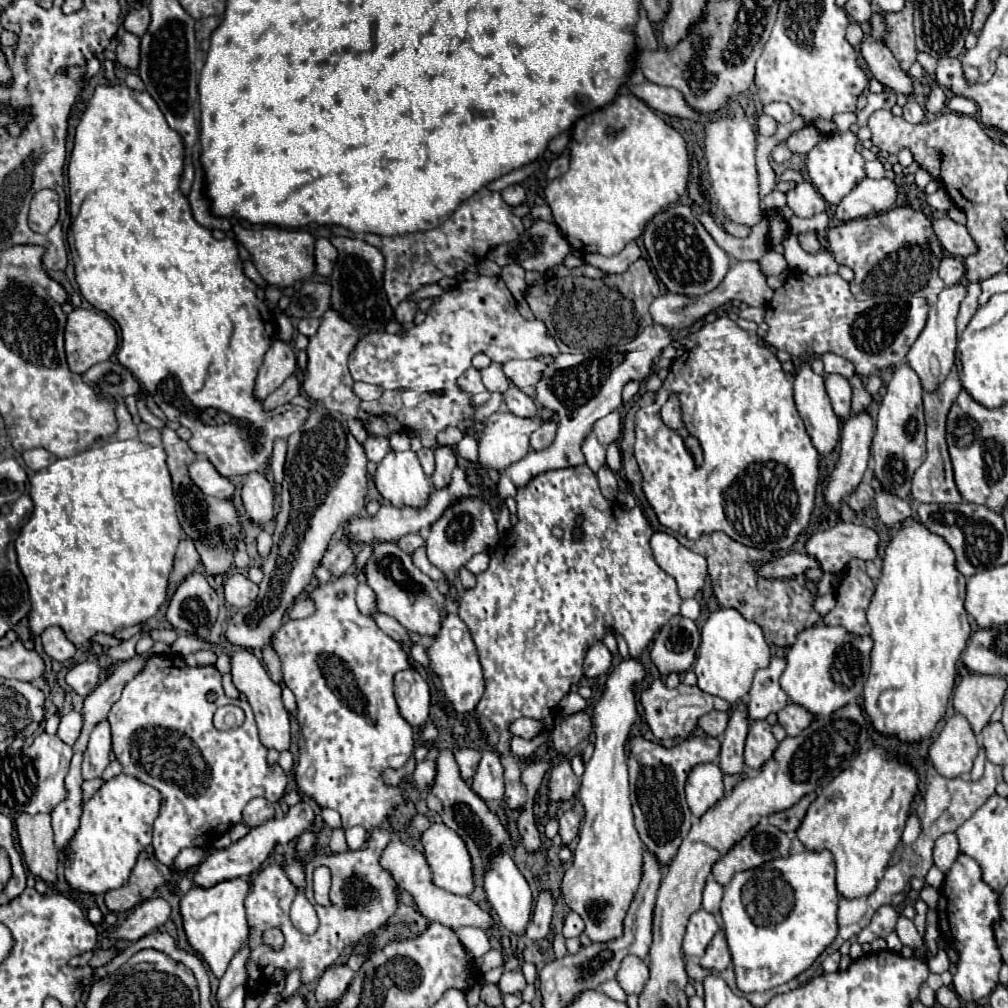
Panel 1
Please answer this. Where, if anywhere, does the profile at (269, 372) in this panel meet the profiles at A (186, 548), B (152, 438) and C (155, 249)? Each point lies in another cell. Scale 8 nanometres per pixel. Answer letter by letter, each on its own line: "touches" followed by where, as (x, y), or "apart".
A: apart
B: apart
C: touches (258, 371)

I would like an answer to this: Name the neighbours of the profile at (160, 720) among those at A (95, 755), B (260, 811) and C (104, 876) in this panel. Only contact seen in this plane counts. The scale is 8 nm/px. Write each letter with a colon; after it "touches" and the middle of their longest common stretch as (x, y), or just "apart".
A: touches (110, 733)
B: touches (252, 799)
C: touches (157, 791)

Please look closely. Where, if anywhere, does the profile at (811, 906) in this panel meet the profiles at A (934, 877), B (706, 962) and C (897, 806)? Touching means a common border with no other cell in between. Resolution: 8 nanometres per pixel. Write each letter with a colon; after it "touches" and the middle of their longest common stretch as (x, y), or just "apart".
A: apart
B: touches (727, 945)
C: touches (834, 866)

